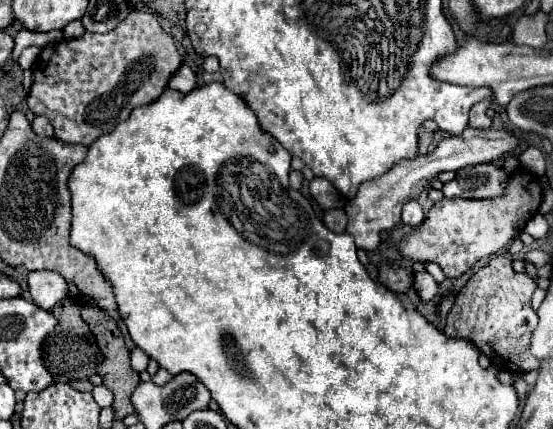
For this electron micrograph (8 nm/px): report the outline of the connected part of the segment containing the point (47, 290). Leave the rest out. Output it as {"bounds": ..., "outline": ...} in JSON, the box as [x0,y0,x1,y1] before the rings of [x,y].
{"bounds":[29,270,67,310],"outline":[[[49,270],[29,272],[29,292],[37,306],[51,310],[59,300],[67,298],[67,282]]]}

